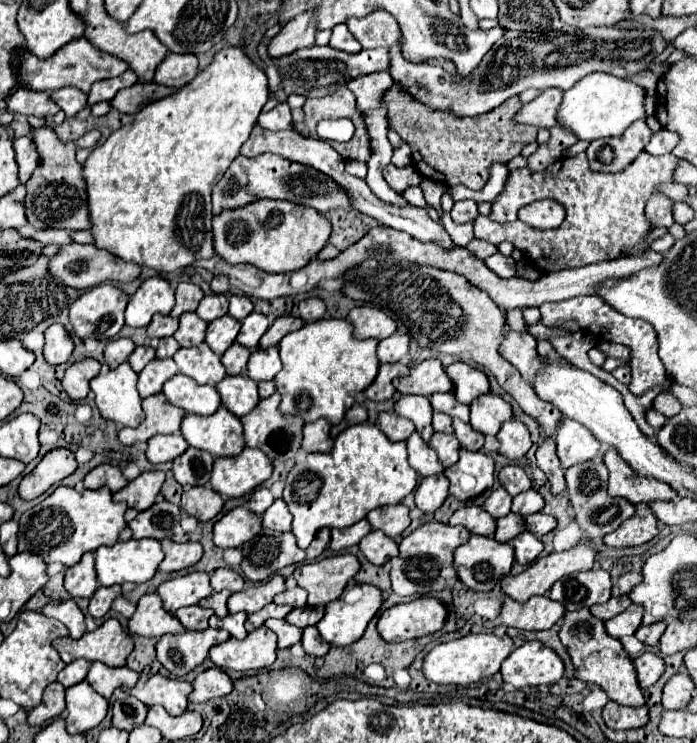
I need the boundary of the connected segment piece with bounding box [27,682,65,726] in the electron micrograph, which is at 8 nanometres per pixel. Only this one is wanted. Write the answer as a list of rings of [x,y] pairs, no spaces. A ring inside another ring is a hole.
[[[53,682],[45,688],[41,704],[29,710],[27,720],[31,726],[41,726],[43,722],[59,716],[63,710],[65,710],[65,688],[59,682]]]

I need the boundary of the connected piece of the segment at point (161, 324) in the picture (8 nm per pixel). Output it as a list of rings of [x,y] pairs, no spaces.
[[[153,316],[151,324],[147,326],[147,334],[149,338],[157,336],[157,338],[165,338],[165,336],[173,336],[177,330],[177,320],[171,316]]]

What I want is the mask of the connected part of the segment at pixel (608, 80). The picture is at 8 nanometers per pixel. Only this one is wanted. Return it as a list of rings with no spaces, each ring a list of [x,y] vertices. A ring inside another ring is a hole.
[[[595,72],[577,82],[577,86],[573,86],[571,90],[563,92],[563,100],[557,110],[557,124],[573,132],[577,140],[587,140],[587,142],[593,142],[597,138],[621,136],[625,128],[629,128],[635,120],[645,118],[643,100],[645,92],[633,82],[605,72]]]

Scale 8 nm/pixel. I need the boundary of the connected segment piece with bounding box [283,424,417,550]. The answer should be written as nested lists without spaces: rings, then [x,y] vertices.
[[[355,424],[341,432],[335,440],[331,452],[313,452],[307,454],[305,462],[297,462],[285,480],[283,500],[293,516],[293,534],[297,538],[297,546],[305,550],[315,538],[319,528],[347,528],[367,516],[367,512],[387,506],[399,504],[417,484],[417,472],[407,462],[405,442],[391,442],[375,424]]]

